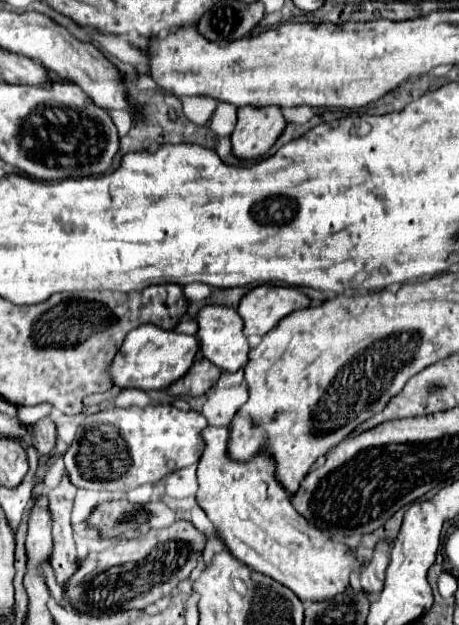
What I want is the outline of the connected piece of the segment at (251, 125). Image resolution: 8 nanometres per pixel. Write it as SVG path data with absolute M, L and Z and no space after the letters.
M241 107L237 109L237 127L231 135L233 155L255 159L265 155L285 129L285 117L279 107Z

